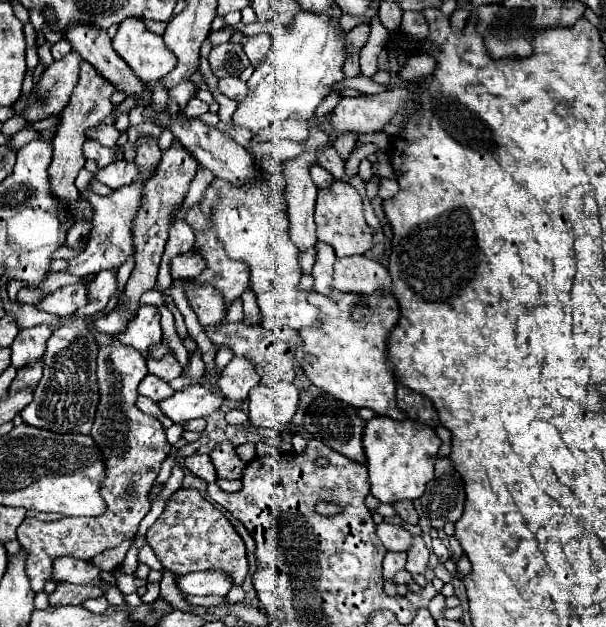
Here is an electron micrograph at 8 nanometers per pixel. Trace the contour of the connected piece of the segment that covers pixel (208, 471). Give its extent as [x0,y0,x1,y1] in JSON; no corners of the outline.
[186,453,218,483]

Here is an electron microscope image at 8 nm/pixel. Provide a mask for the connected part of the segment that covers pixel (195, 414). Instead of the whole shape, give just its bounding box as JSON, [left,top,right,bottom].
[158,385,224,423]

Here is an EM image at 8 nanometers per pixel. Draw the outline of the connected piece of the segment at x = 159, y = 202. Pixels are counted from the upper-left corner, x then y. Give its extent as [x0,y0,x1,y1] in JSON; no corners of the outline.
[126,145,196,315]

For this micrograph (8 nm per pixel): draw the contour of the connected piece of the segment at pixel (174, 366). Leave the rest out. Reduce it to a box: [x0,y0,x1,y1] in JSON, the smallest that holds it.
[146,349,182,381]

